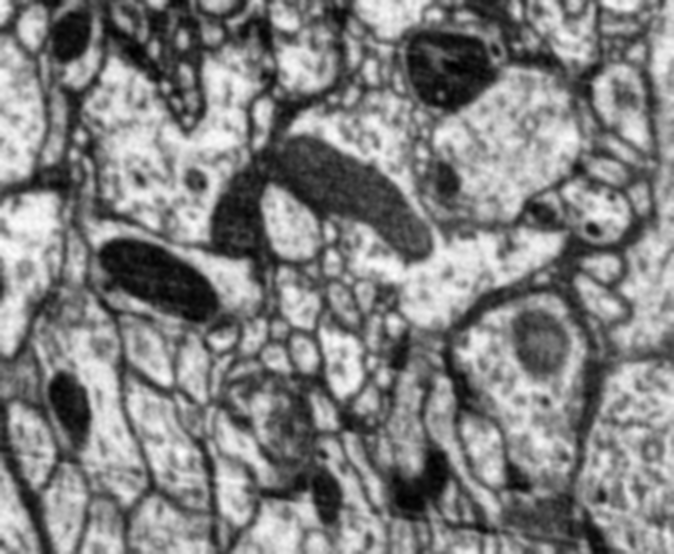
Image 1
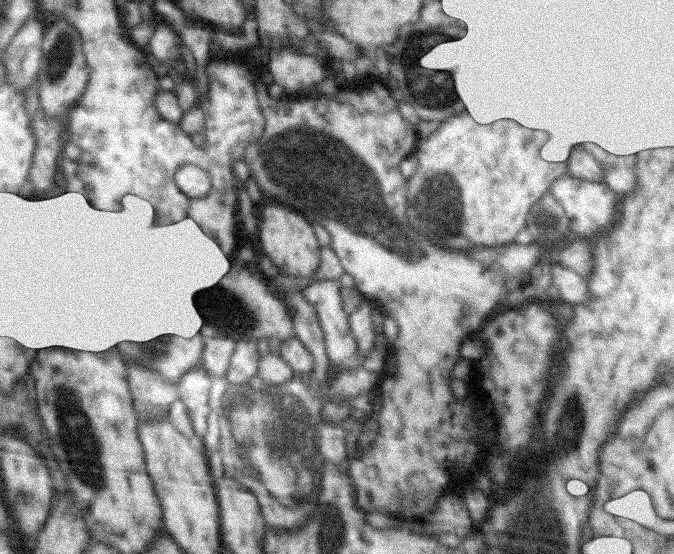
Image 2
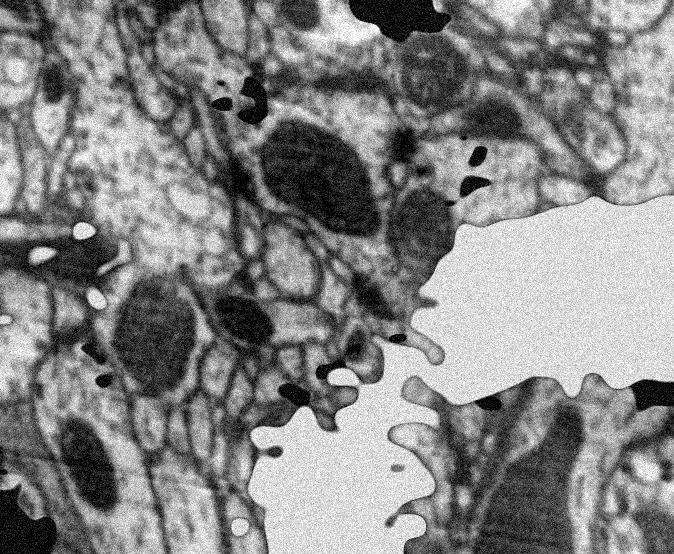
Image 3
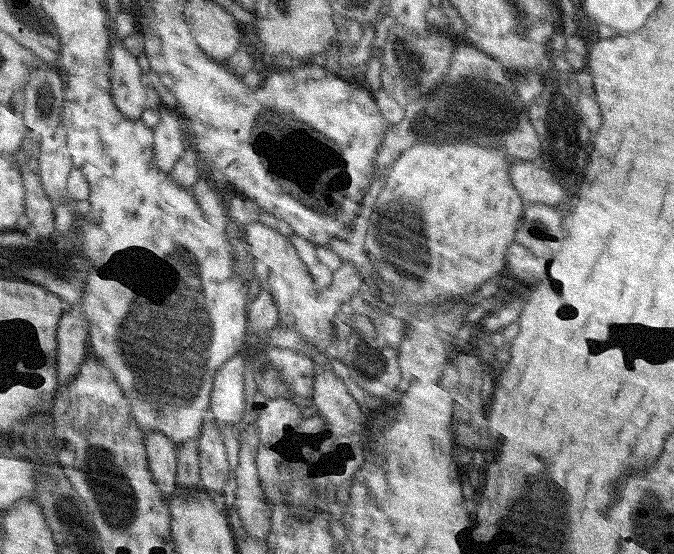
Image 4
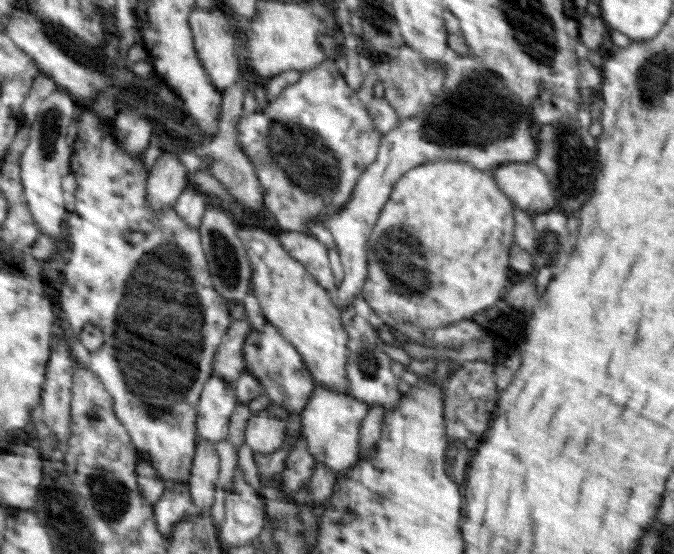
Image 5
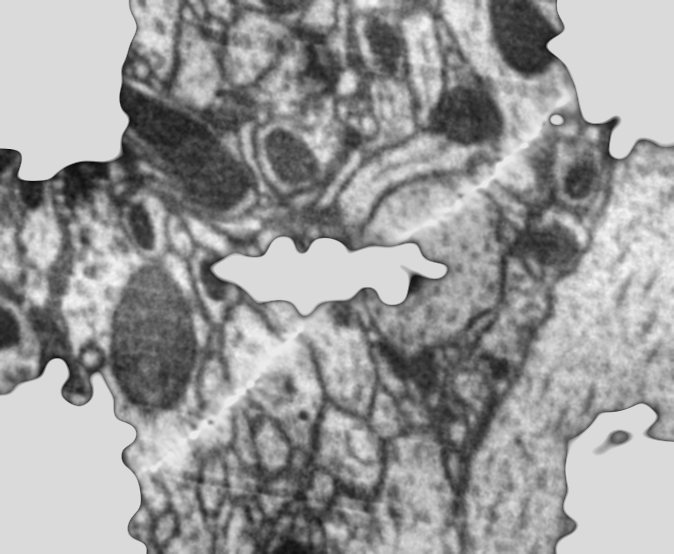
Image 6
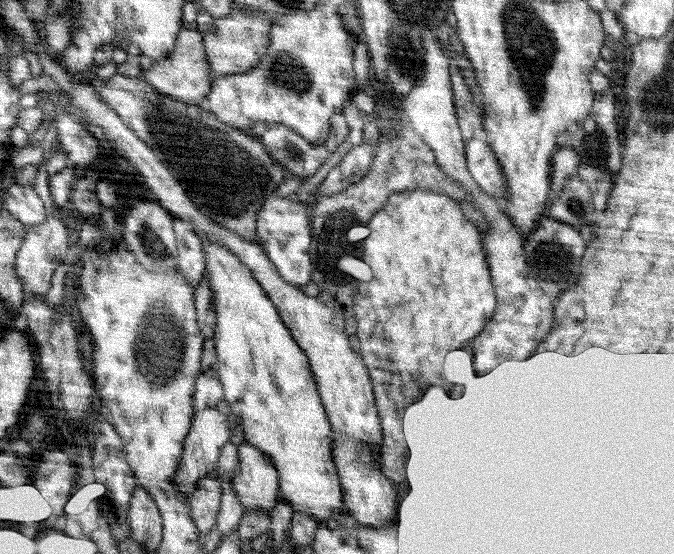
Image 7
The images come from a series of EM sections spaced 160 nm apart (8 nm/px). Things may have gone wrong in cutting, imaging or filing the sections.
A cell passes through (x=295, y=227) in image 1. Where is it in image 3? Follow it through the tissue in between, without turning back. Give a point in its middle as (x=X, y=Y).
(x=291, y=266)

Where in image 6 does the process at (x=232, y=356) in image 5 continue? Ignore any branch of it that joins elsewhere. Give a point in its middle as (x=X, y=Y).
(x=214, y=388)

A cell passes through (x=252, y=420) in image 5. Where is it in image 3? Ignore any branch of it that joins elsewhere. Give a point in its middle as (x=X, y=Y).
(x=272, y=387)

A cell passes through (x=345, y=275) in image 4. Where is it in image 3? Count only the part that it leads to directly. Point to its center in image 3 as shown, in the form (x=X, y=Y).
(x=239, y=318)

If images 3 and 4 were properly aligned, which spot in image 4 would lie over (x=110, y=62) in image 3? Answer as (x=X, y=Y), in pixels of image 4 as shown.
(x=100, y=55)

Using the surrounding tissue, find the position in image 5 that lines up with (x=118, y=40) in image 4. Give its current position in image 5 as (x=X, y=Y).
(x=128, y=47)

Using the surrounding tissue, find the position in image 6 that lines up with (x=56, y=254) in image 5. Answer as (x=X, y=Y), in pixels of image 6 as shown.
(x=49, y=260)

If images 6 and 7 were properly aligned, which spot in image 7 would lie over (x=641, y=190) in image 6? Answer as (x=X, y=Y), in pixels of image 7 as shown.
(x=634, y=196)

